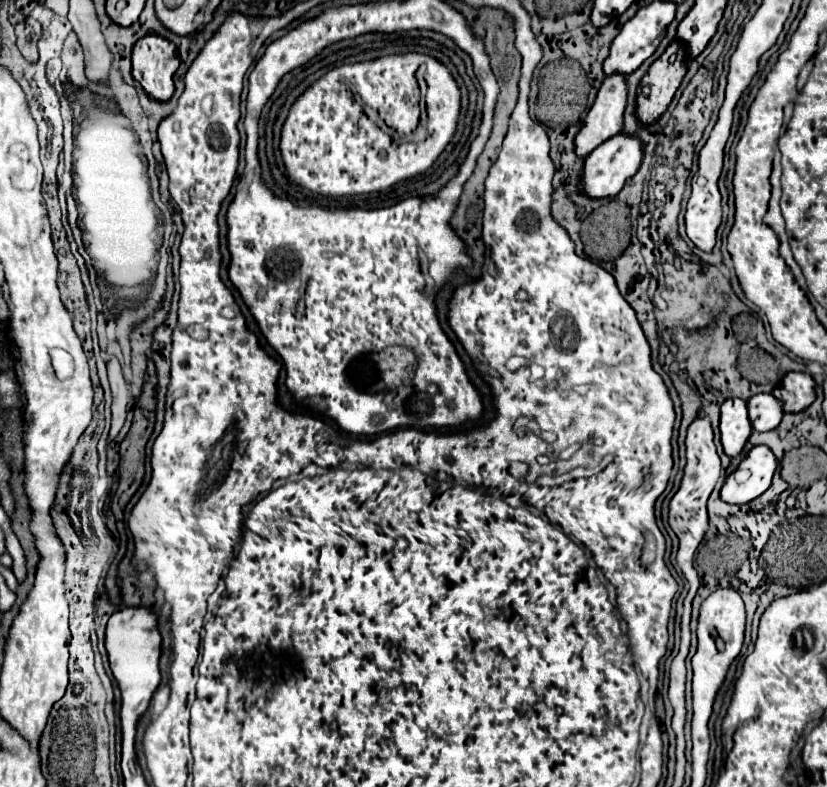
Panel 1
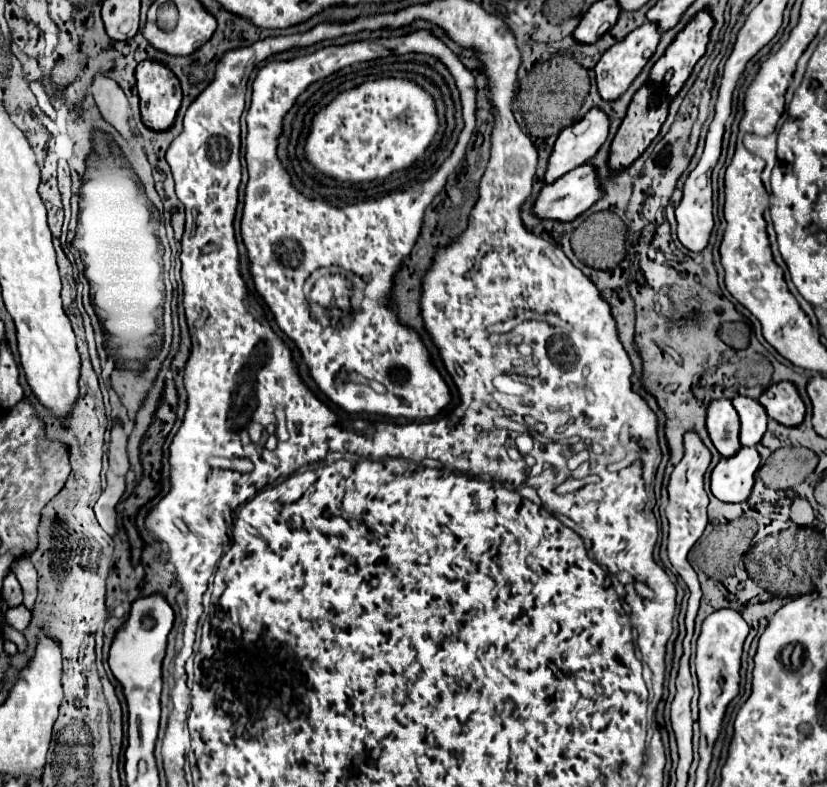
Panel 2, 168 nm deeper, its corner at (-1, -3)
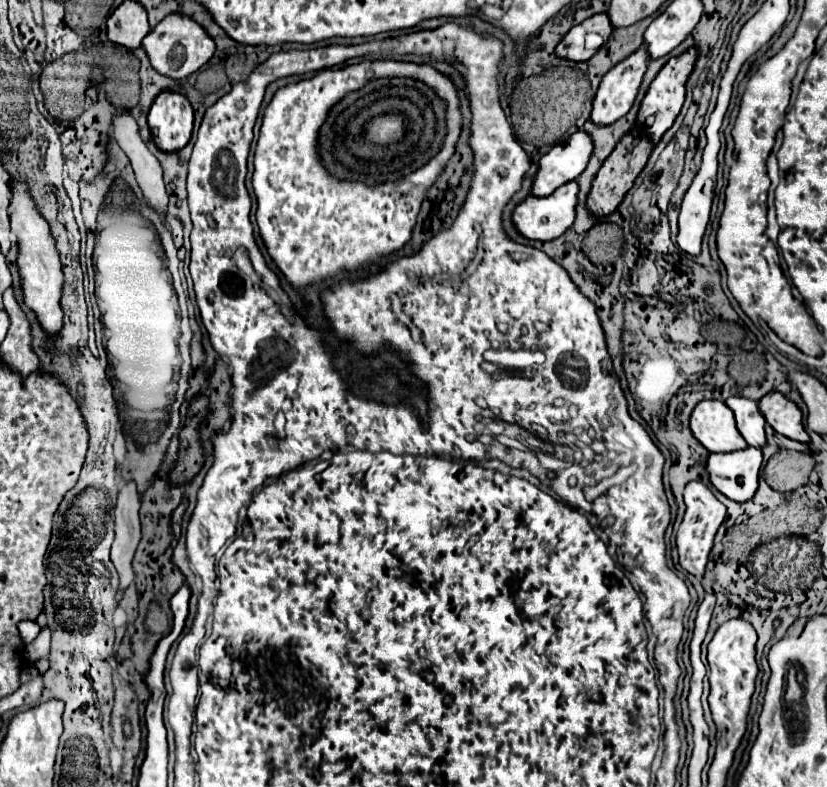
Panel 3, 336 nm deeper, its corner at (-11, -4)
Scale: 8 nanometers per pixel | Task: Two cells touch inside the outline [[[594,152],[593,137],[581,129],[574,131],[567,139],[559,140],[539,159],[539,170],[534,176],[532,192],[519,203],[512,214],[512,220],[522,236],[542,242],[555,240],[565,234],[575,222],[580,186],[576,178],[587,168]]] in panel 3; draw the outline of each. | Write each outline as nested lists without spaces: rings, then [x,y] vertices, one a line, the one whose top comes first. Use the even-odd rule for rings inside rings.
[[[581,129],[567,139],[559,140],[539,159],[531,194],[549,196],[557,188],[576,181],[587,168],[594,152],[593,137]]]
[[[572,181],[563,184],[549,196],[529,195],[523,202],[519,203],[512,214],[512,220],[517,230],[522,236],[531,240],[541,240],[542,242],[555,240],[565,234],[575,222],[575,208],[577,208],[578,194],[580,186],[578,182]]]

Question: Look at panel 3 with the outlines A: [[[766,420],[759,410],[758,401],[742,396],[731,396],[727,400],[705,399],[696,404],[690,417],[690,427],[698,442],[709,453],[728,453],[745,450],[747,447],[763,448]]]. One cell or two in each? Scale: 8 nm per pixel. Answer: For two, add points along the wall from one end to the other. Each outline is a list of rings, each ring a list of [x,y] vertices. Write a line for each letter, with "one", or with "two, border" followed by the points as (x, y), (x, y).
A: two, border (724, 400), (724, 403), (732, 411), (738, 432), (748, 446)

